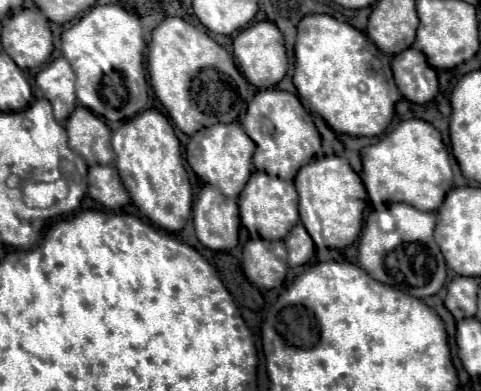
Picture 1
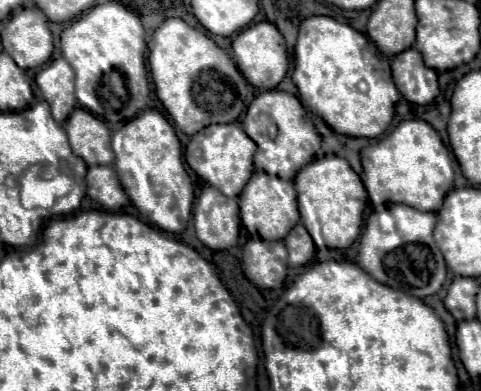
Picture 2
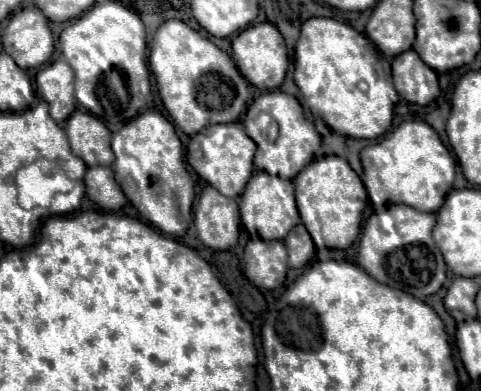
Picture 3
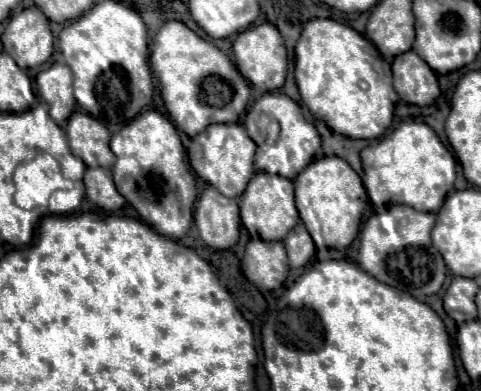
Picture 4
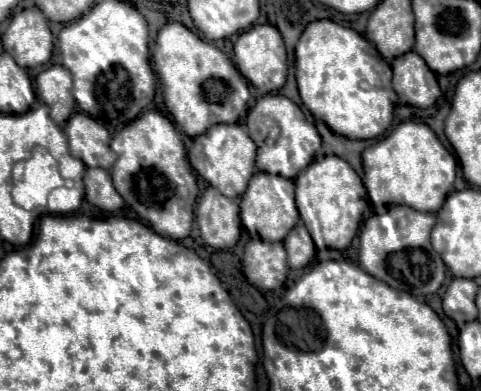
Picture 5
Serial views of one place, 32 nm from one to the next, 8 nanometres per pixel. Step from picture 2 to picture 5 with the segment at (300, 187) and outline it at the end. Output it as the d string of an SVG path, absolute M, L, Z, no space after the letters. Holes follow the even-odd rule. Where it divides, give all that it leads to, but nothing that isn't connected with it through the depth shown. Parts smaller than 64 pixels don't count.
M325 156L317 158L298 174L296 182L296 206L316 246L316 258L320 261L320 249L345 250L354 240L364 208L368 206L368 194L360 176L352 166L338 158Z

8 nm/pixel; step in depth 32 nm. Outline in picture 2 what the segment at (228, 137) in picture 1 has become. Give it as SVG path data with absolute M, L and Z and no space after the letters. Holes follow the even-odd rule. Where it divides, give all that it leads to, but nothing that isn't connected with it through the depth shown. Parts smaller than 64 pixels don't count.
M240 122L232 124L212 124L208 128L202 128L196 136L190 138L186 146L186 162L190 168L208 184L218 188L228 198L238 198L242 188L246 186L250 174L252 174L252 156L254 156L256 144L248 138Z

